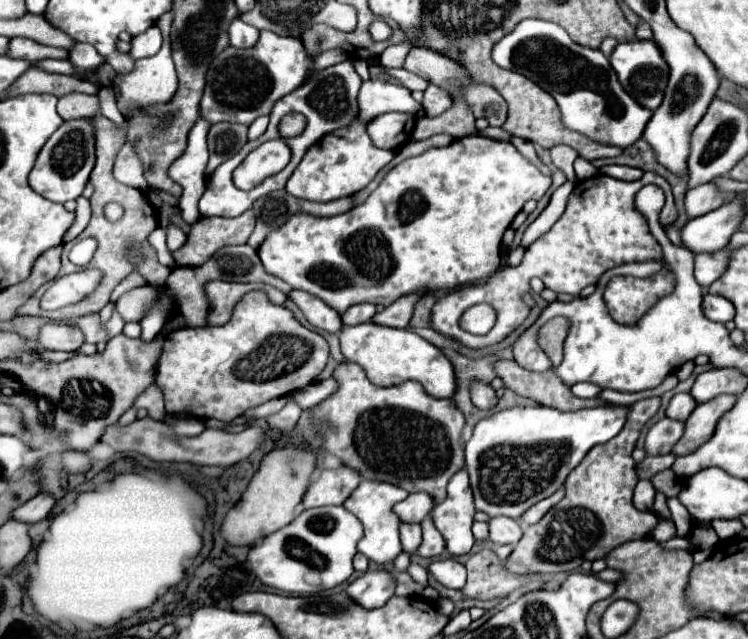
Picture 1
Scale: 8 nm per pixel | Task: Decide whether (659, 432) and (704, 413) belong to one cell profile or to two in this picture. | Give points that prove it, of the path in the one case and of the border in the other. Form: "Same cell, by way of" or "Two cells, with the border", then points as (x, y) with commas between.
Two cells, with the border (671, 453), (671, 450), (674, 448), (674, 445), (680, 440), (680, 437), (682, 437), (682, 435), (684, 434), (685, 422)

